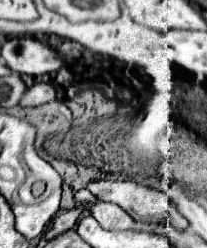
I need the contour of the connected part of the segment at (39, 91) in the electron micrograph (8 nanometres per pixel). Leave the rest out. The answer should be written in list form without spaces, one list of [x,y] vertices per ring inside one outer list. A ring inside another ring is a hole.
[[[38,82],[38,84],[30,86],[24,92],[22,106],[40,106],[40,104],[46,104],[46,102],[50,102],[54,98],[56,98],[54,86],[52,84],[46,84],[46,82]]]

